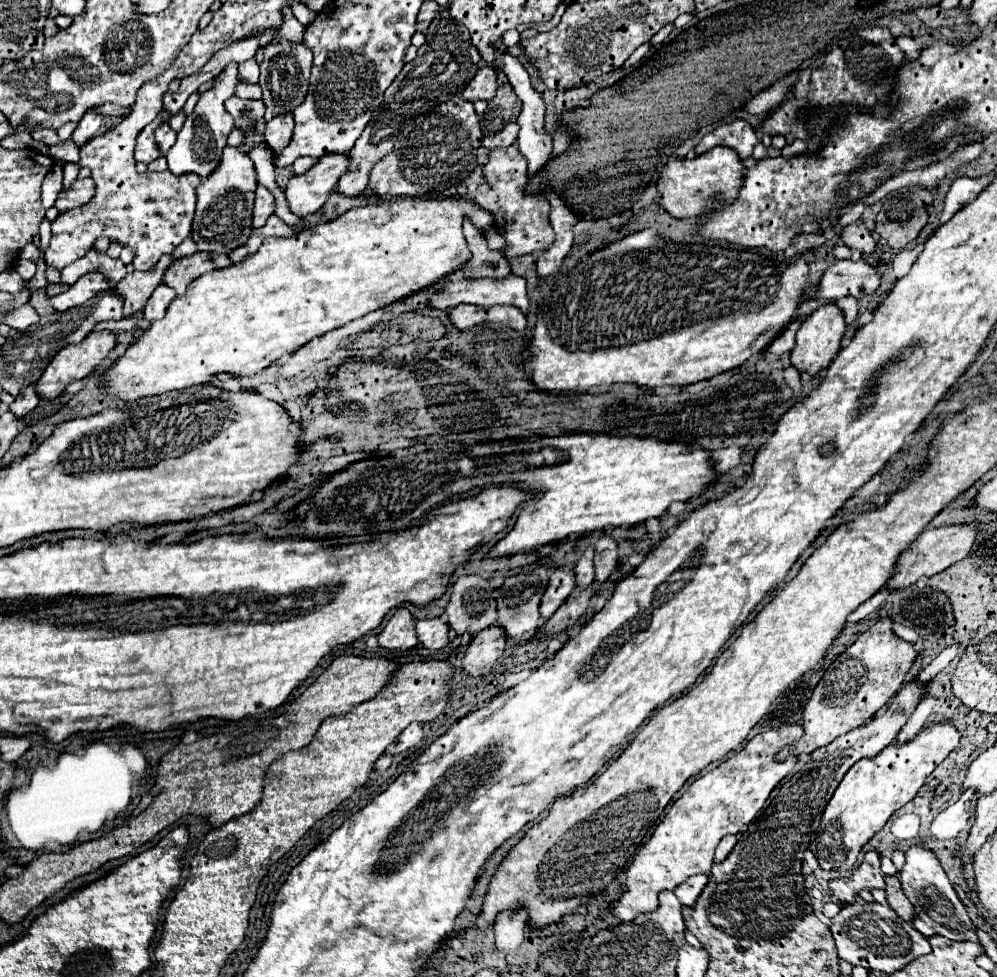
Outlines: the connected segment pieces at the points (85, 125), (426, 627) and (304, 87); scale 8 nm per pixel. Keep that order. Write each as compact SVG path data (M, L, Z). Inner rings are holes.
M94 109L86 111L84 117L82 117L82 121L80 121L80 125L78 125L78 129L72 133L72 139L78 145L84 145L88 139L92 139L96 135L96 131L102 125L102 119L104 119L104 115L100 115L98 111L94 111Z
M422 619L416 623L416 635L418 641L422 643L422 647L436 651L448 645L448 625L442 619Z
M272 39L264 45L264 61L260 63L262 101L274 115L292 113L308 93L308 77L312 65L312 51L304 43L292 43L288 39Z

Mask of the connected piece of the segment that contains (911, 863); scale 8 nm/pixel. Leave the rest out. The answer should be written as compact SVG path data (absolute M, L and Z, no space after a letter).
M922 845L910 847L906 851L906 863L898 877L902 883L904 895L914 903L914 911L918 913L918 917L926 925L930 925L938 935L948 937L952 941L978 941L976 929L972 925L972 919L966 913L966 907L958 899L938 857L928 847L922 847Z

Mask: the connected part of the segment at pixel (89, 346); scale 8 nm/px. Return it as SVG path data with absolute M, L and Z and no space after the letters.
M92 331L82 343L78 345L68 345L64 349L60 349L54 359L48 363L46 371L42 373L42 377L38 379L36 383L36 393L42 397L42 399L48 399L48 401L54 401L58 395L62 395L62 391L72 383L72 381L78 381L78 379L84 379L88 377L90 373L96 371L96 367L102 365L102 361L110 355L110 351L116 347L116 335L110 333L110 331Z

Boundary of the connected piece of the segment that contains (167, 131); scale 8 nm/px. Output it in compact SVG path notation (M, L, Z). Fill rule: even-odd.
M162 123L158 129L156 129L156 141L158 141L158 147L160 147L160 153L166 155L168 149L176 143L176 133L172 131L172 127L166 123Z

